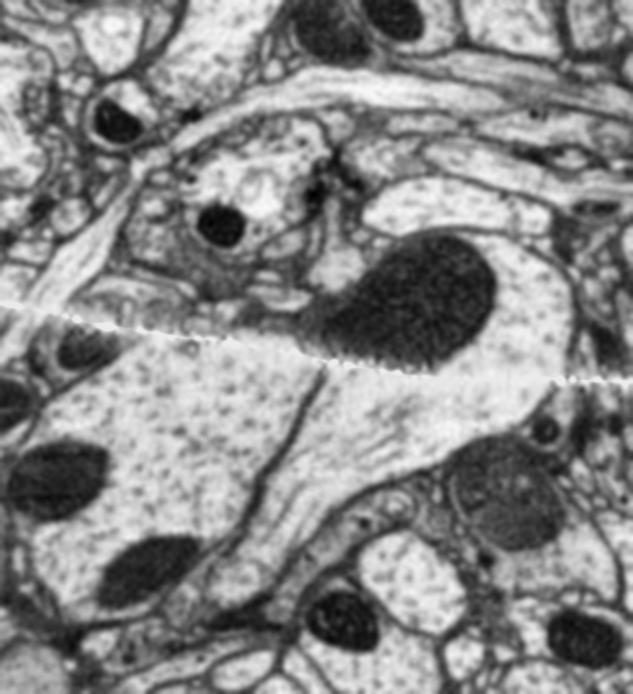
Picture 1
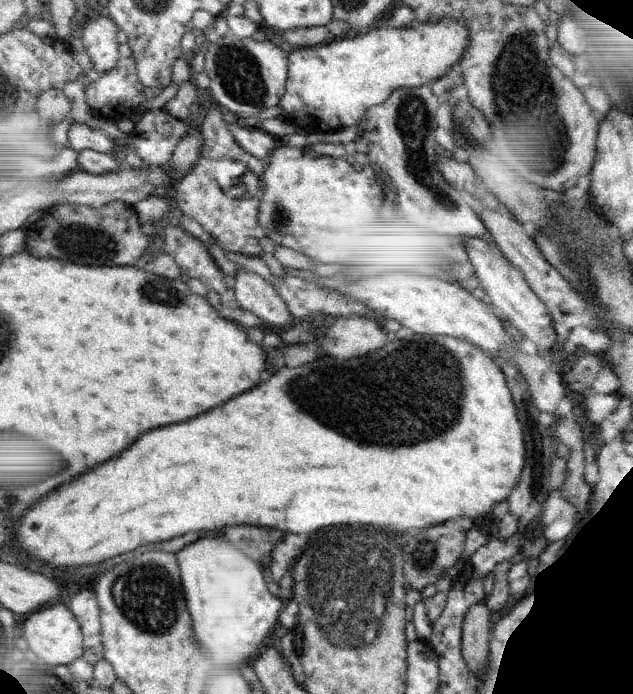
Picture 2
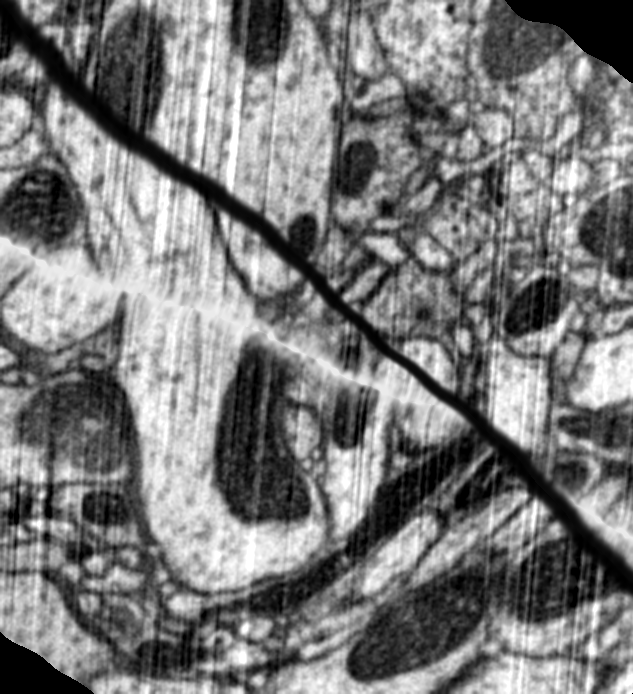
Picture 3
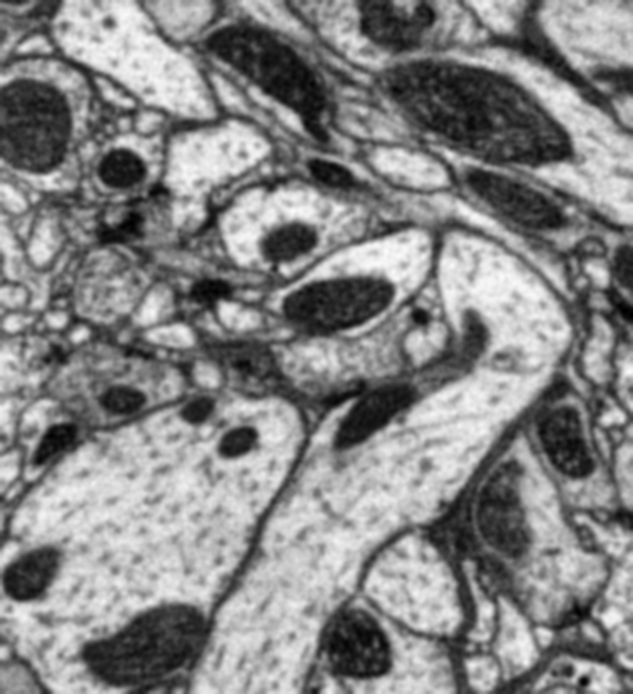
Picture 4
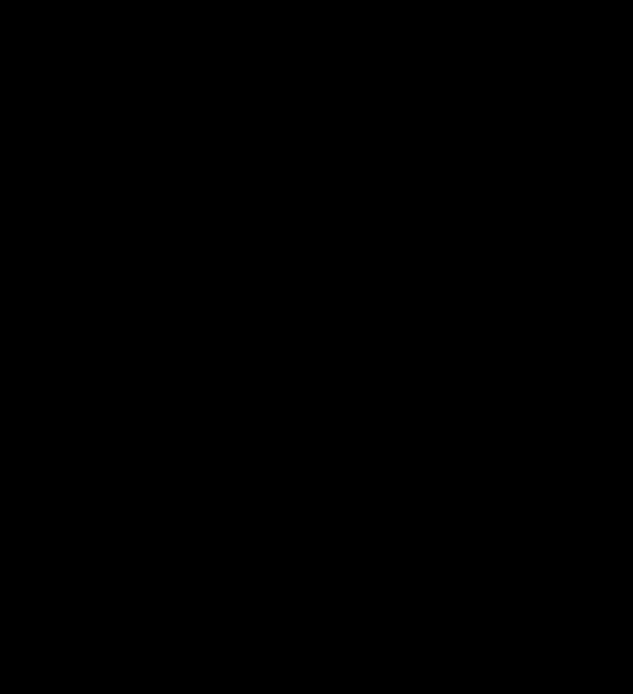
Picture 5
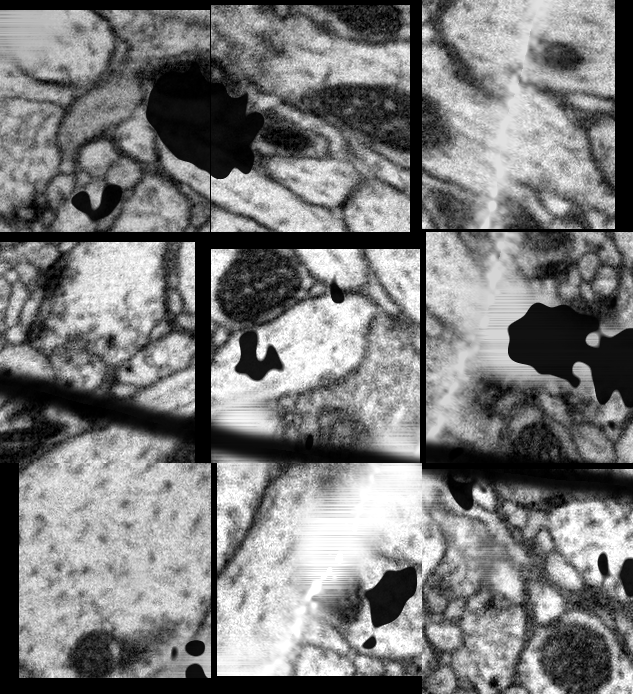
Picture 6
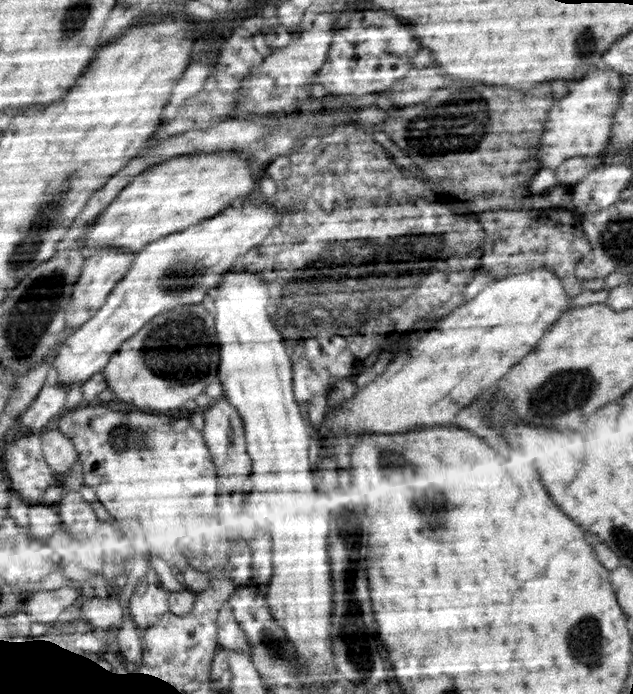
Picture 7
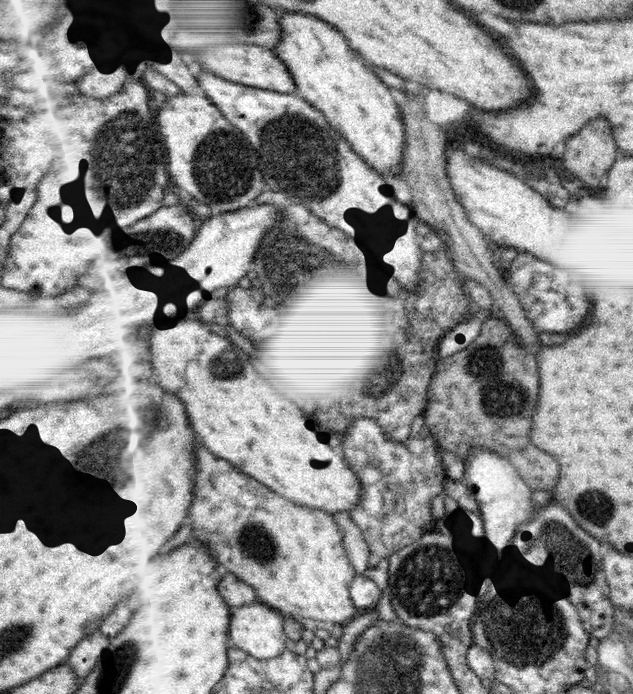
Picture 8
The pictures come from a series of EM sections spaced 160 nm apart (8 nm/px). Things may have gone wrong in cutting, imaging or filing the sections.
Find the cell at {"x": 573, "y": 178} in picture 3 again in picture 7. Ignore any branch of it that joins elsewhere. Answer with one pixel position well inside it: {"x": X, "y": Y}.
{"x": 43, "y": 605}

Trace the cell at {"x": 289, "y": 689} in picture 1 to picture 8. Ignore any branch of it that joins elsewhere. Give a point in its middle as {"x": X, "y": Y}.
{"x": 257, "y": 628}

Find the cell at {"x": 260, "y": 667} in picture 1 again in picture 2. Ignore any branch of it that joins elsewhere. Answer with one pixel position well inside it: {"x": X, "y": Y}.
{"x": 23, "y": 591}

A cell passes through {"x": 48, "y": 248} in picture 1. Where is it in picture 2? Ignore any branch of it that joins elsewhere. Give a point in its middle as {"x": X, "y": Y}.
{"x": 94, "y": 139}

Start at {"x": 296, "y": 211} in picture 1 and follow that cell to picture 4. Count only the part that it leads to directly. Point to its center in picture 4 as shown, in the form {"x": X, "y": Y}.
{"x": 283, "y": 227}

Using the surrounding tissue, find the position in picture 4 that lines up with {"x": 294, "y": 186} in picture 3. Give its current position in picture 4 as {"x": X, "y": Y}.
{"x": 171, "y": 438}

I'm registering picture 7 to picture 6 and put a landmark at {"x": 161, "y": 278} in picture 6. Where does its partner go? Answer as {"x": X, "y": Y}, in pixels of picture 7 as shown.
{"x": 160, "y": 415}

